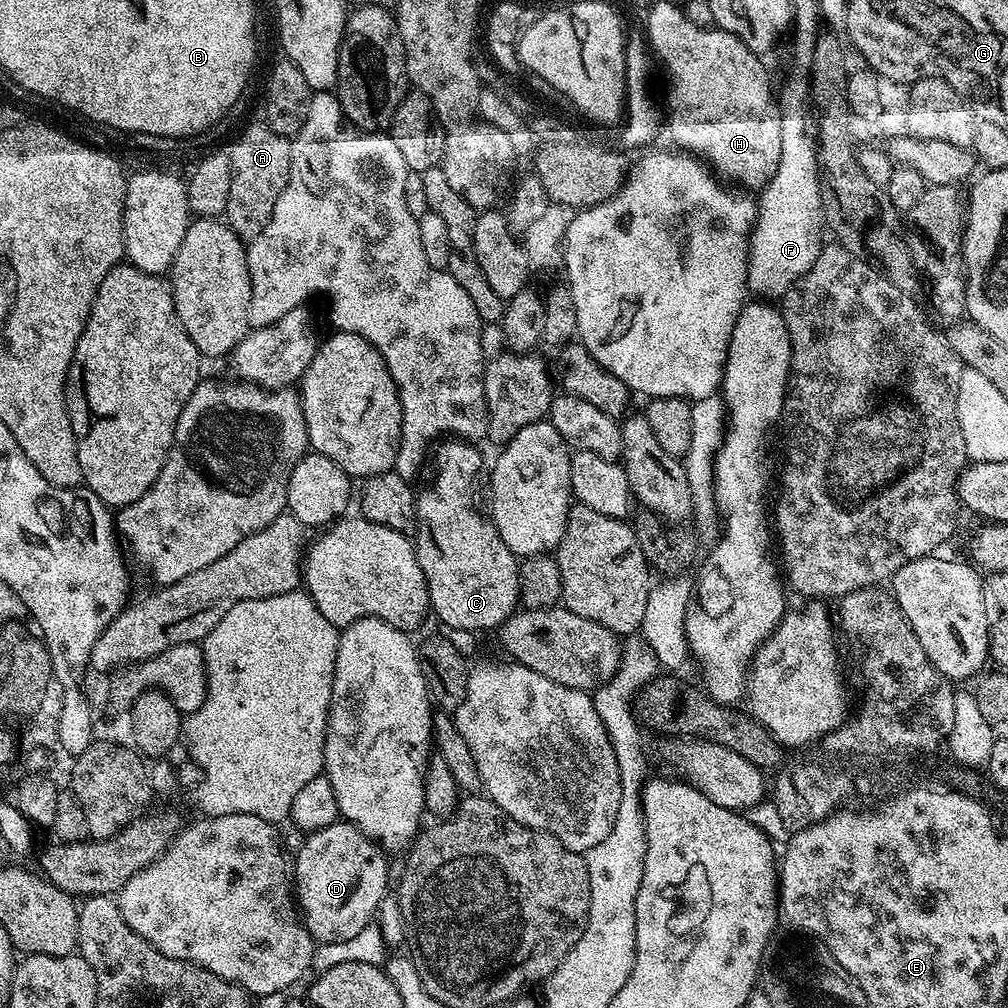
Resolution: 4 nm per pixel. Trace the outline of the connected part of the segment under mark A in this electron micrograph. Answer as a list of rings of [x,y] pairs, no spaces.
[[[267,123],[252,124],[240,136],[240,141],[233,148],[230,148],[232,157],[232,177],[230,178],[230,202],[226,202],[224,216],[226,222],[233,230],[240,235],[240,239],[245,242],[251,240],[270,222],[274,214],[274,206],[278,198],[286,190],[286,182],[290,178],[290,150],[292,145],[289,137],[279,136],[274,130],[270,130]]]

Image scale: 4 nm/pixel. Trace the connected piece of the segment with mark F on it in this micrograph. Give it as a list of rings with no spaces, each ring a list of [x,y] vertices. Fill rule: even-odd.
[[[788,92],[782,96],[780,121],[782,158],[774,178],[759,193],[756,224],[748,237],[748,286],[760,298],[783,297],[788,287],[814,266],[826,240],[820,173],[816,167],[816,121],[806,107],[805,93]]]

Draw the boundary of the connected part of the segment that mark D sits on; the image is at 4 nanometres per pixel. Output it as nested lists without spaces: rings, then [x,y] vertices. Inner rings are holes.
[[[337,822],[303,837],[304,845],[294,852],[294,891],[304,924],[313,941],[321,944],[346,942],[373,923],[388,888],[388,860],[376,841],[347,822]]]

